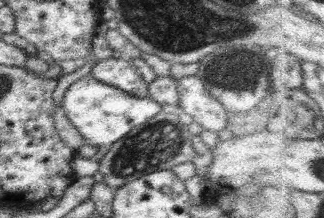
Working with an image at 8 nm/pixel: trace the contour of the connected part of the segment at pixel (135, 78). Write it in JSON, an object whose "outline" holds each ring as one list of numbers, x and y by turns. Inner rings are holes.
{"outline":[[112,56,98,60,91,68,90,75,103,84,119,88,133,96,147,97,148,84,129,58,118,59]]}

